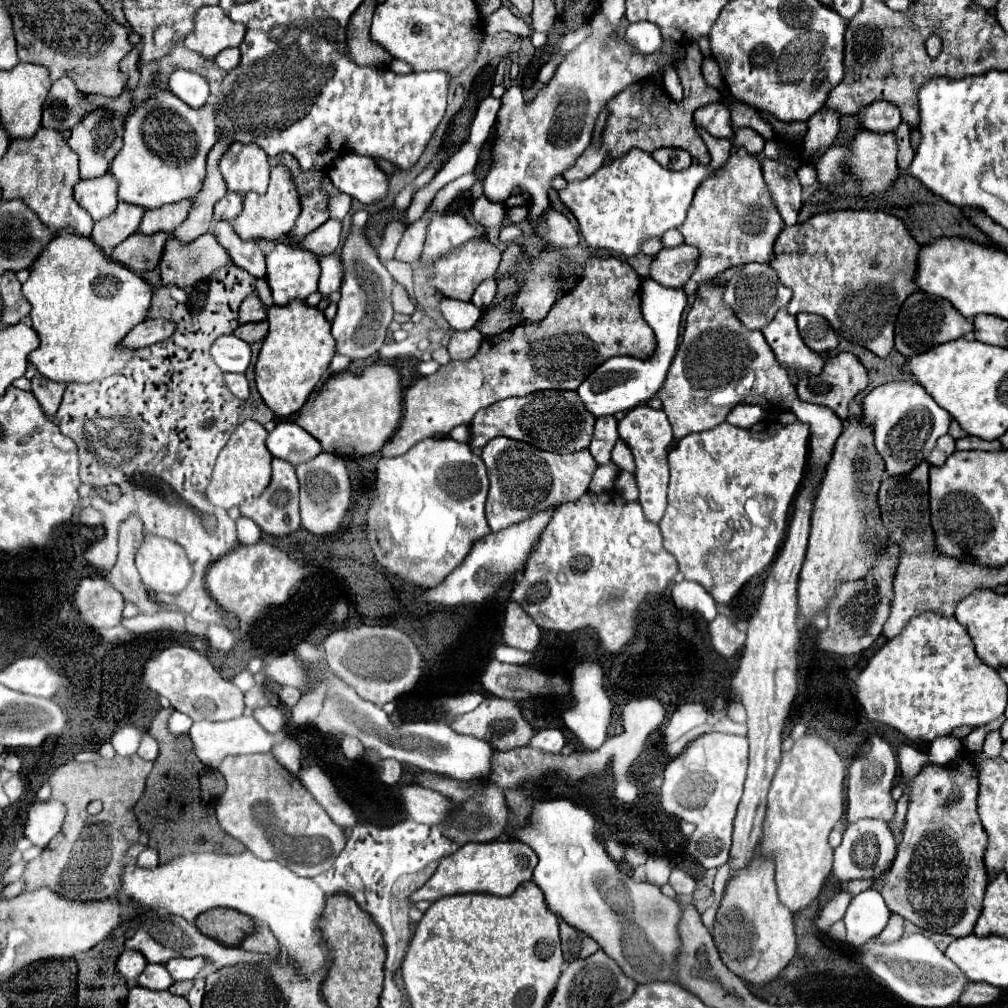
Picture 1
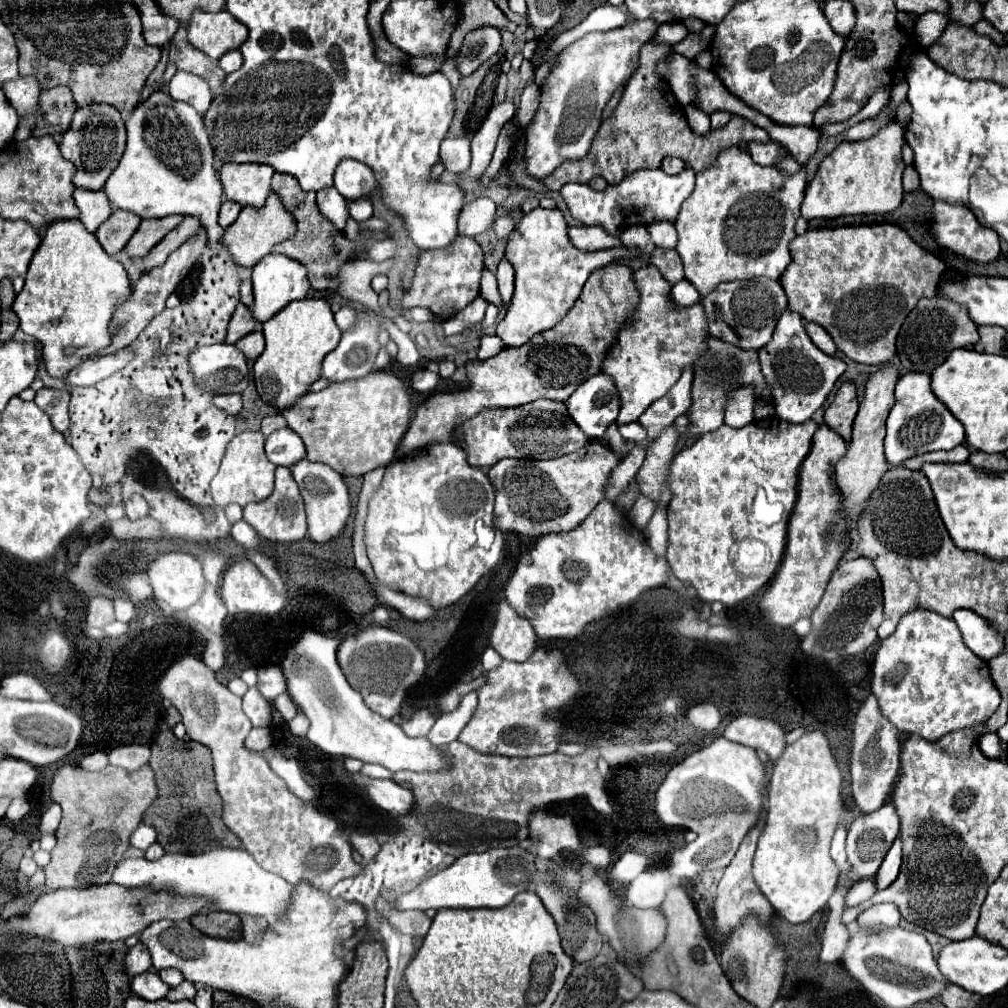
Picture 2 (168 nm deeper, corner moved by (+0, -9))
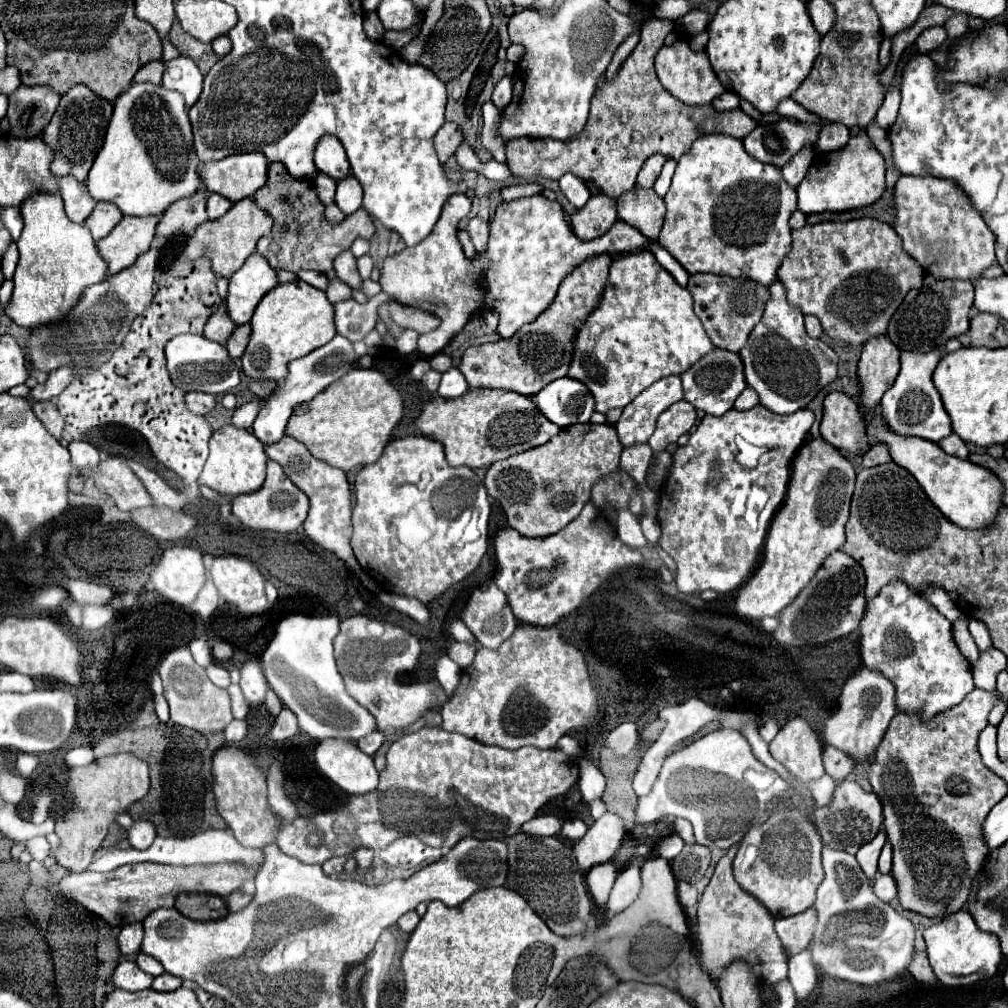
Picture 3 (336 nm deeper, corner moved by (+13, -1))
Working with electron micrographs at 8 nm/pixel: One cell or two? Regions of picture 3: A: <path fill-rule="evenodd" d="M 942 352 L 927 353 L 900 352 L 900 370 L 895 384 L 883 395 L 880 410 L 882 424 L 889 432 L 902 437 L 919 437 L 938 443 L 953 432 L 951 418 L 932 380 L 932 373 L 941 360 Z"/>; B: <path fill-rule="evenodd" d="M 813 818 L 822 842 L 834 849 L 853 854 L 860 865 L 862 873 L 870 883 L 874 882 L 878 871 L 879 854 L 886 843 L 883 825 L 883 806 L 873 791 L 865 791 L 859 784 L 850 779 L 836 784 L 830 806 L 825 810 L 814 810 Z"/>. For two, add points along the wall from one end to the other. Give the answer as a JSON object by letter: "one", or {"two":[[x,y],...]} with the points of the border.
{"A":"one","B":{"two":[[882,828],[868,843],[855,855]]}}

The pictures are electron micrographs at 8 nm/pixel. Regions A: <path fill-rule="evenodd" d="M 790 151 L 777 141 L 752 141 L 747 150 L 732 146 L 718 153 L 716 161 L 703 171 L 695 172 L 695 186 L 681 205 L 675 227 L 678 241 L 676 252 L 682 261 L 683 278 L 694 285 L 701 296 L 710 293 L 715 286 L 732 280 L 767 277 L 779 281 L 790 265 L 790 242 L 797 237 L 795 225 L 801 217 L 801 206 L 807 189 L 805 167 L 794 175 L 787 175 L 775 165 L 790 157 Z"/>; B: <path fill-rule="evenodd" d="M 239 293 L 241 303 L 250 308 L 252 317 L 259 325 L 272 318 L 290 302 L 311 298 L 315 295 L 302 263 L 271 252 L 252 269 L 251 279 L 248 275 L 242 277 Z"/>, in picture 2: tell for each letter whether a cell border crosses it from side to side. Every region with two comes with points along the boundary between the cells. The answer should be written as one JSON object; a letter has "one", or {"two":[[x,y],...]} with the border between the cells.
{"A":{"two":[[747,150],[750,156],[759,164],[774,166]]},"B":{"two":[[251,279],[252,293],[251,307]]}}

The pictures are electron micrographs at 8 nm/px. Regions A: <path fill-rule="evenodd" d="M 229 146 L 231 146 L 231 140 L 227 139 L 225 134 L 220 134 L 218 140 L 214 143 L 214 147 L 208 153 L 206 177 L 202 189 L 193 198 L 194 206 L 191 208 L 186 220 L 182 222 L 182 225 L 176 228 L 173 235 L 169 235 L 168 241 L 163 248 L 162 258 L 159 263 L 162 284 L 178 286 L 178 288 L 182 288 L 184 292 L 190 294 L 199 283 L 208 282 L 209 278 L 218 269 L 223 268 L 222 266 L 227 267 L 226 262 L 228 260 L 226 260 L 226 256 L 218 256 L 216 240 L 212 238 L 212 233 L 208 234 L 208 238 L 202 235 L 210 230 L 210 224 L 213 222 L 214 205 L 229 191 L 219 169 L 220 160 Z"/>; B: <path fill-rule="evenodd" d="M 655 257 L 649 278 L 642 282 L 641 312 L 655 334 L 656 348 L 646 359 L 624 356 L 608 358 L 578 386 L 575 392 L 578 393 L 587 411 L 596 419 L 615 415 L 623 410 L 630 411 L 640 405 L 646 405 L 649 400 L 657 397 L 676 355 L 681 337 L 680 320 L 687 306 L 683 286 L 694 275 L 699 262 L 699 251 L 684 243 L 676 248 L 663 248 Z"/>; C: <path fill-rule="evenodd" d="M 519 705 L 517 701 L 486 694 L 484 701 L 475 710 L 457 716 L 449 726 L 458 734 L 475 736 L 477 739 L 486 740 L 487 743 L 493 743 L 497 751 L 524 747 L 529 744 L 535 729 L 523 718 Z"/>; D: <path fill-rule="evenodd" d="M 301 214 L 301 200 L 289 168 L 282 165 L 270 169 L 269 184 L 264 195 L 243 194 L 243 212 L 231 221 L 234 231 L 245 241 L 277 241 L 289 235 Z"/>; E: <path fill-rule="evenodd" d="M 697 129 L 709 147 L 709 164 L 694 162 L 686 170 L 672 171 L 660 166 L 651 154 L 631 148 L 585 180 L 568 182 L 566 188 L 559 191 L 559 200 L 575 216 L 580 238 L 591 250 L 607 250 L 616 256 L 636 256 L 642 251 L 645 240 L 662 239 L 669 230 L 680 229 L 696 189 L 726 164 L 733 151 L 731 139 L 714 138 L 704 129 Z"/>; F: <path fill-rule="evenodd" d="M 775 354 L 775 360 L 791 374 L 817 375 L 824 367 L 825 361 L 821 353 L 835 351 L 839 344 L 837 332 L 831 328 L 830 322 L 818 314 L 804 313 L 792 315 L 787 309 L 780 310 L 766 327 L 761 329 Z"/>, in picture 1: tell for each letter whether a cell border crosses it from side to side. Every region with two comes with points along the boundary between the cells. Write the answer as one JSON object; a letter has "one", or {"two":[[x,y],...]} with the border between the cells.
{"A":{"two":[[172,235],[175,235],[184,242],[201,236]]},"B":{"two":[[649,278],[651,277],[667,287],[682,288]]},"C":"one","D":"one","E":"one","F":{"two":[[796,315],[796,326],[801,339],[819,354]]}}

